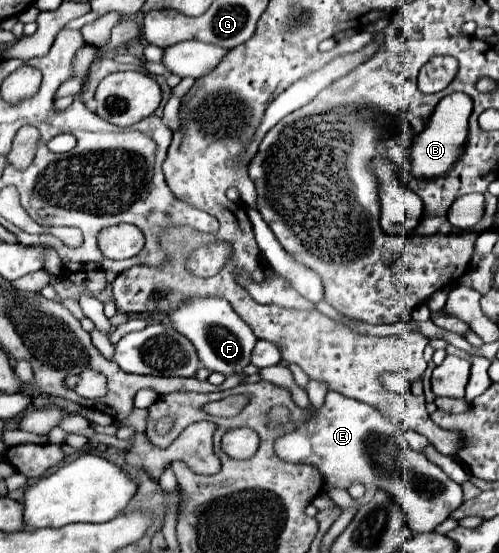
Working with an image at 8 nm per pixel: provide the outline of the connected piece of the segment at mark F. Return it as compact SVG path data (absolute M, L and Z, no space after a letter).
M190 298L166 316L170 324L194 344L200 364L210 372L238 374L244 366L250 364L250 352L258 338L246 326L246 322L234 312L230 302L222 298Z

